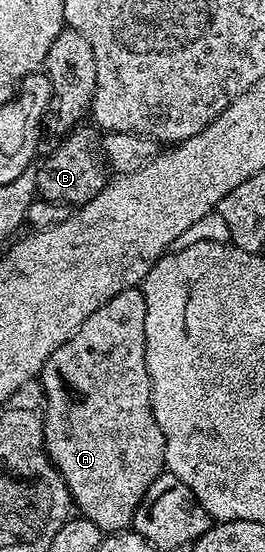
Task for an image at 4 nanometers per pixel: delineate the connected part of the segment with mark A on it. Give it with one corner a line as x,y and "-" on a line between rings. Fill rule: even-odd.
140,287
123,290
115,298
111,298
103,306
99,306
99,310
95,310
95,314
91,314
91,318
87,318
87,322
83,322
83,326
79,326
79,330
75,330
75,334
71,334
71,338
67,338
67,342
63,342
63,346
59,346
59,350
55,350
55,354
51,354
51,358
47,358
39,377
41,389
45,392
43,434
45,435
45,452
49,456
49,463
65,479
65,484
69,488
70,501
75,505
76,511
91,522
95,522
95,526
99,526
102,533
105,534
124,532
132,525
133,515
143,498
143,494
147,494
151,482
155,482
155,478
159,478
162,472
166,471
165,439
163,438
163,430
159,430
159,422
155,422
151,382
147,374
147,358
145,357
146,318
147,302

